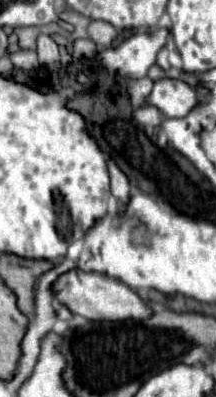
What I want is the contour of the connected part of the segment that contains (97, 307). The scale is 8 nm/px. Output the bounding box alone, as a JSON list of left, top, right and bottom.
[51,269,151,321]

